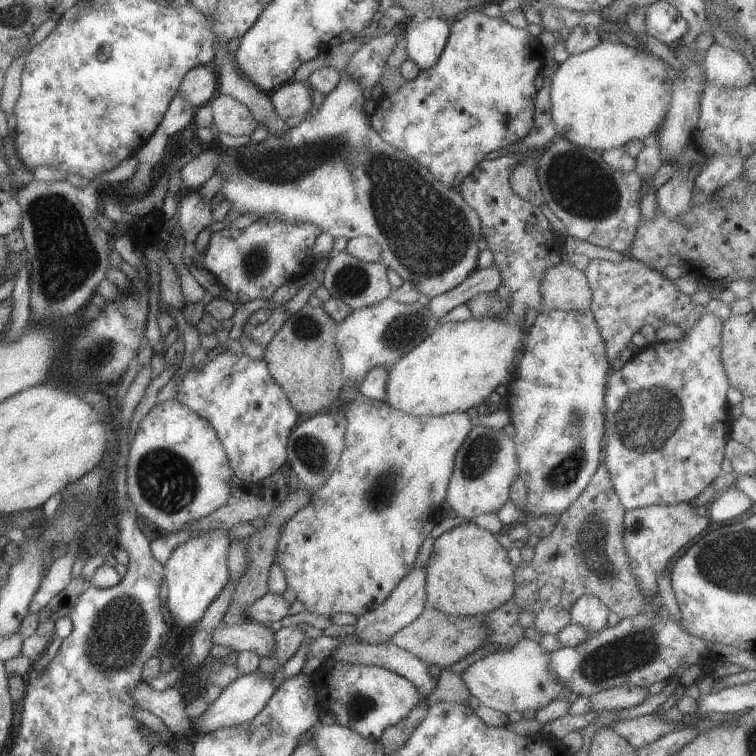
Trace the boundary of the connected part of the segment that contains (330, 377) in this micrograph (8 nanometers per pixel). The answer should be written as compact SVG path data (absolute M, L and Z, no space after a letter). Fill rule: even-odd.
M306 303L302 309L286 319L265 346L263 360L274 382L280 385L301 417L317 415L318 410L326 410L334 400L342 397L341 390L345 380L342 376L340 351L335 341L337 326L338 323L322 307L312 307Z

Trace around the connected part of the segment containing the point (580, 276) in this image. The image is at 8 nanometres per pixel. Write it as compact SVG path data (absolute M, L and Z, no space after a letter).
M567 263L548 267L543 272L540 290L546 309L585 311L593 301L585 272Z

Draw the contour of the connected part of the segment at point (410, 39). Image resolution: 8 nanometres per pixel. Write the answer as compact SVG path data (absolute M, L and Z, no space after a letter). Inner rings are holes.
M440 15L411 18L405 26L404 45L420 71L434 66L446 48L451 29Z

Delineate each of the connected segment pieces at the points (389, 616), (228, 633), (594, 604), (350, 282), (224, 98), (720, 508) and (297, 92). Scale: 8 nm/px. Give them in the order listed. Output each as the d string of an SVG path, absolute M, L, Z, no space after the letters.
M416 564L378 608L366 612L366 614L363 614L361 617L357 617L357 622L354 625L355 638L369 645L388 643L399 630L414 622L414 620L424 612L428 604L426 575L425 567L422 568Z
M245 620L232 626L222 622L213 632L213 642L228 646L233 651L249 650L258 653L258 656L263 659L274 652L275 632L269 625L256 621Z
M581 596L573 604L571 622L581 624L590 634L598 634L607 625L611 610L597 596Z
M343 249L337 256L328 261L323 286L328 289L332 298L345 302L352 310L371 307L381 300L388 299L393 291L389 283L387 267L383 262L364 262Z
M216 94L210 100L210 106L214 123L225 134L251 136L259 125L252 111L233 96Z
M730 488L720 493L716 500L709 506L708 518L716 522L728 522L731 518L742 516L748 512L753 500L738 488Z
M288 81L271 93L271 99L275 111L284 120L293 116L304 119L312 106L307 82Z

